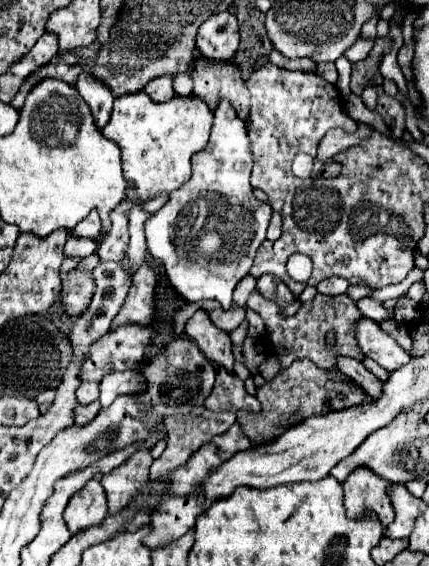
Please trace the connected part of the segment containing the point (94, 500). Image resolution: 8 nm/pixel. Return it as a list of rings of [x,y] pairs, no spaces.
[[[89,480],[79,492],[71,496],[65,508],[65,522],[71,534],[99,524],[107,516],[107,498],[103,486],[97,480]]]

